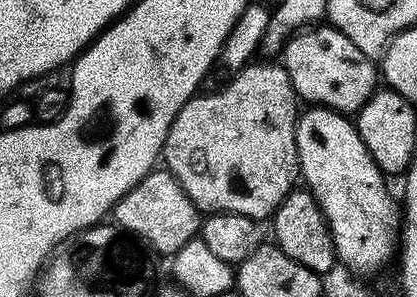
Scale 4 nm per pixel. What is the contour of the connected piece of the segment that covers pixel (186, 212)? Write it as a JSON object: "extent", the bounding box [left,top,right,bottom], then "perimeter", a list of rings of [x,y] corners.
{"extent":[115,167,202,255],"perimeter":[[[164,167],[154,168],[117,204],[115,221],[126,234],[140,239],[150,250],[173,255],[189,240],[198,236],[202,214],[191,203],[181,184]]]}

